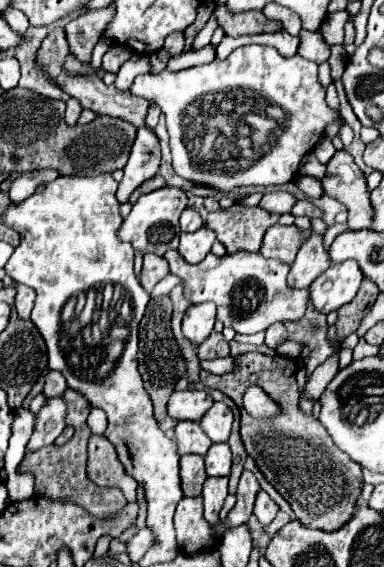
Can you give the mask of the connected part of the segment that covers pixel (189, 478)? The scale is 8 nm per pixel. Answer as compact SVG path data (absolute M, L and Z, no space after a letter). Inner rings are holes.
M182 455L180 457L180 483L186 497L198 497L206 481L204 459L200 455Z

